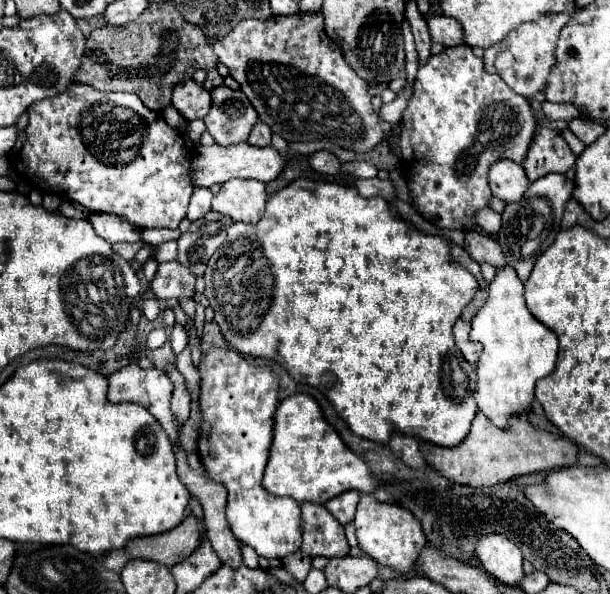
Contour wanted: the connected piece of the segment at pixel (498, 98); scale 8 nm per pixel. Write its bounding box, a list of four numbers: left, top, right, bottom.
[400,46,538,230]

